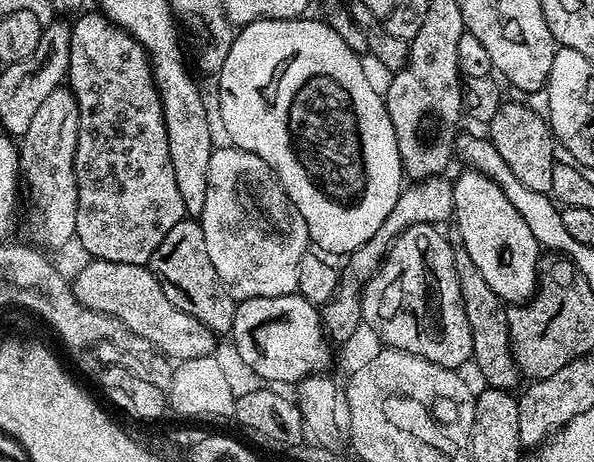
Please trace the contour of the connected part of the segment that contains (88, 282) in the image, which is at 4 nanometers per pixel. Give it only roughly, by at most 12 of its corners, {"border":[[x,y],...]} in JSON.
{"border":[[94,259],[80,304],[174,362],[218,337],[163,294],[152,267]]}

